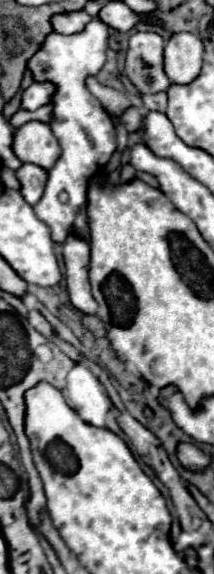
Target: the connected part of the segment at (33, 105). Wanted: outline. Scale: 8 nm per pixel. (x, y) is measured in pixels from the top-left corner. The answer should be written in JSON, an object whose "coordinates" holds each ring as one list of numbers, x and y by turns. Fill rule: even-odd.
{"coordinates":[[34,82,30,88,22,94,22,108,24,110,36,110,54,98,54,82]]}

